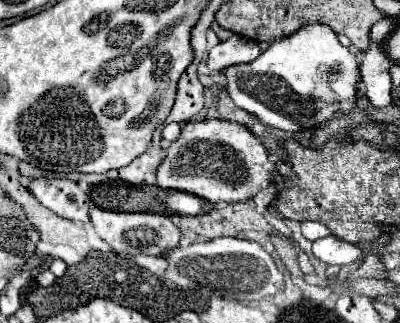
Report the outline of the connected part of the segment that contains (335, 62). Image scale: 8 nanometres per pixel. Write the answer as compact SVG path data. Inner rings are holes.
M318 21L302 25L300 31L270 43L270 47L262 51L256 61L250 61L250 65L230 65L222 75L226 77L226 93L240 109L258 115L264 125L282 131L316 129L320 123L332 119L338 111L352 111L356 103L356 83L360 79L356 57L352 57L348 47L340 45L338 35L328 25Z

